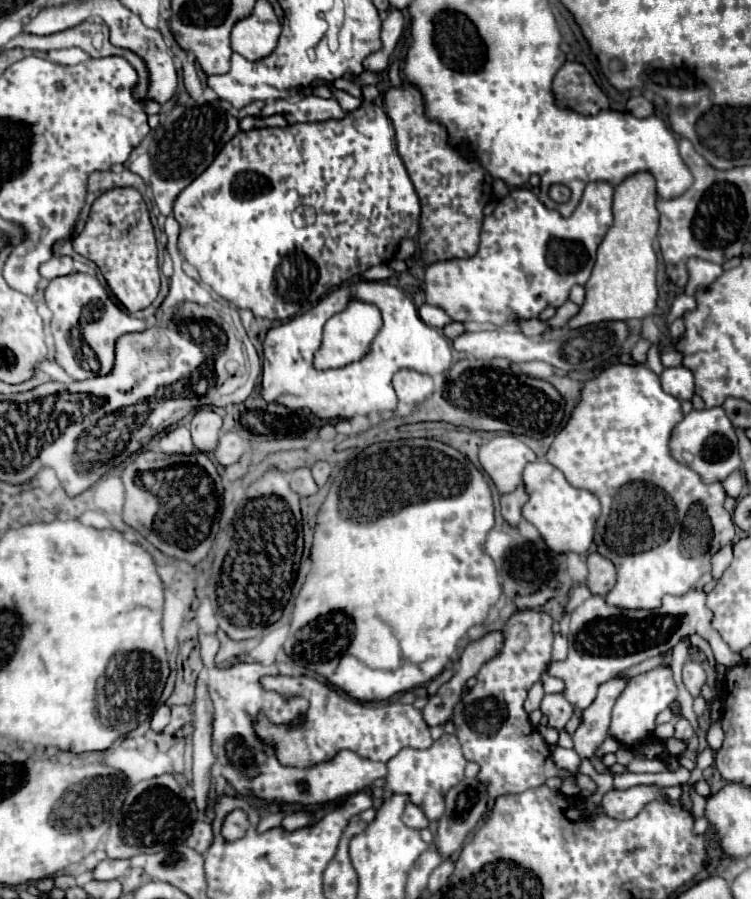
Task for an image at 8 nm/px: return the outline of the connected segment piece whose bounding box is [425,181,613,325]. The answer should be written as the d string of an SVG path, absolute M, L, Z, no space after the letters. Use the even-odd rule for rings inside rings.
M587 183L583 199L569 217L547 209L533 191L509 191L495 211L485 217L479 251L469 259L433 263L425 271L427 303L443 309L453 321L511 325L515 319L533 319L547 305L559 307L569 299L569 283L585 285L595 251L613 223L613 185Z

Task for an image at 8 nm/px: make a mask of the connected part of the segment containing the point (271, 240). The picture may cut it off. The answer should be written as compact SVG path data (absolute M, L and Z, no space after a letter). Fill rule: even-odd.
M365 101L359 109L347 113L345 119L329 119L329 121L321 121L321 123L295 123L295 125L287 125L283 129L267 127L267 129L239 131L221 149L221 153L215 157L215 161L189 187L185 187L179 193L179 197L175 199L175 205L173 205L173 215L181 225L179 251L199 271L201 281L205 285L209 285L219 297L237 305L239 309L251 309L255 317L263 317L263 319L273 321L273 319L295 317L299 313L303 313L305 309L313 307L315 303L319 303L319 299L323 295L327 295L335 287L343 285L347 281L347 273L349 273L349 281L353 281L363 271L367 271L369 267L379 265L379 263L389 263L393 259L399 243L407 237L413 239L419 233L421 205L419 205L419 197L415 193L415 187L409 179L409 173L407 173L407 169L399 157L397 143L395 143L395 129L393 129L389 115L381 107L377 107L375 103ZM299 205L309 205L317 211L317 221L313 225L301 227L301 229L293 225L291 213Z

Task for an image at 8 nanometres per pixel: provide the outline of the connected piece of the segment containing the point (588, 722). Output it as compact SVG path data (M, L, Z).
M611 679L603 683L597 691L597 699L583 711L581 723L573 733L575 751L581 757L585 759L595 757L597 747L609 737L611 709L619 693L625 689L625 685L627 685L627 679Z

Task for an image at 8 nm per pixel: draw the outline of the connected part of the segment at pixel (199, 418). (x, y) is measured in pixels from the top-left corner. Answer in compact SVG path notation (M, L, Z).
M199 409L191 421L193 445L203 453L213 451L219 441L221 423L223 423L223 419L217 413L213 413L209 409Z

